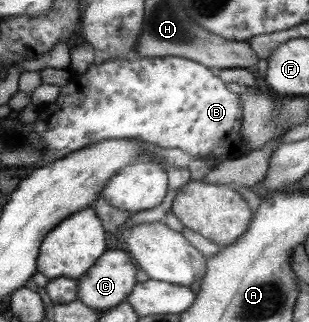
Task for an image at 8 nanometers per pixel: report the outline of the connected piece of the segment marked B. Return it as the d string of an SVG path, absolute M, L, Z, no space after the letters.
M165 56L131 61L115 59L89 66L81 77L72 77L68 85L61 88L54 103L38 106L38 119L31 125L45 142L44 161L41 165L63 159L81 150L93 141L109 139L139 139L155 143L161 148L179 148L195 158L208 159L215 166L225 161L237 161L252 152L249 142L241 136L243 109L240 95L231 93L219 76L215 77L208 66L192 58Z

